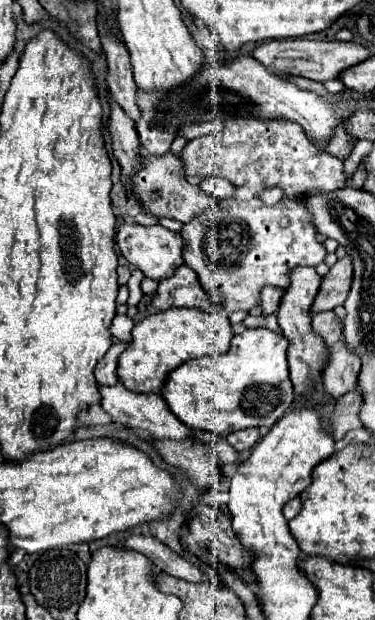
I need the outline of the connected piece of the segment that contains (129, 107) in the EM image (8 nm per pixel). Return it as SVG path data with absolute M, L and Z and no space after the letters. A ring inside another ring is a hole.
M100 34L102 40L102 48L108 56L108 86L112 92L112 98L120 104L120 108L124 108L124 112L138 122L138 118L142 116L142 110L138 106L138 88L134 84L134 74L130 68L130 60L128 60L128 50L110 40L110 34Z

